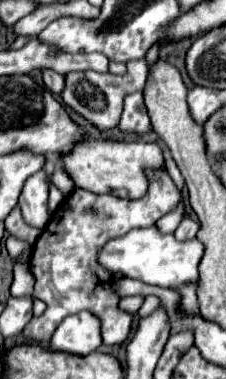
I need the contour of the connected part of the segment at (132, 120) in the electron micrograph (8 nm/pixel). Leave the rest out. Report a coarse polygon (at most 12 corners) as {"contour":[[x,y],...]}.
{"contour":[[142,92],[124,98],[120,130],[152,130]]}

